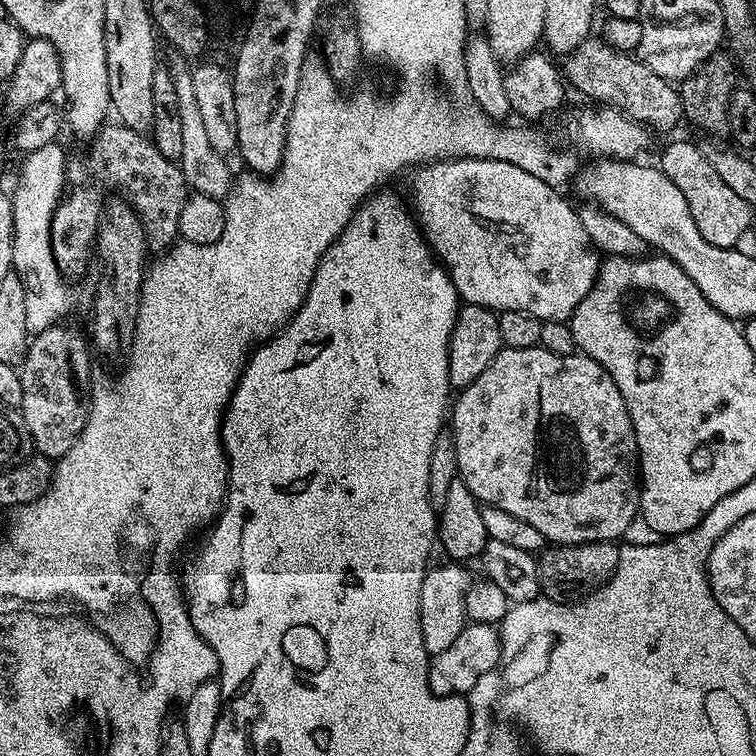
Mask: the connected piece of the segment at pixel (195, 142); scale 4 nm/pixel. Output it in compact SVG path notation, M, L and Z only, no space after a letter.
M177 58L170 64L172 74L172 89L176 92L176 106L178 118L182 120L182 154L178 165L185 176L185 182L193 193L200 192L202 195L224 198L232 191L234 175L232 168L227 164L225 153L216 152L214 146L210 146L206 129L202 122L202 114L198 111L198 101L194 94L194 82L192 81L192 68L184 65L183 59Z

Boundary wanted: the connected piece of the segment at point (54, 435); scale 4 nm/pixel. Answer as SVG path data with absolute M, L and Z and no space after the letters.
M64 327L39 329L31 337L24 363L19 369L22 378L22 402L19 411L32 435L33 449L39 455L49 458L59 458L68 453L70 446L78 442L88 417L89 401L86 393L90 384L72 372L87 370L90 344L78 333Z

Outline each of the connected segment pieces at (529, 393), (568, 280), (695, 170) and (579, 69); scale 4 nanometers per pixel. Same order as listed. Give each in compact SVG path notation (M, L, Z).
M539 346L526 350L501 347L494 362L490 362L490 366L486 366L486 370L482 370L482 374L478 374L478 378L474 378L474 382L457 396L460 397L457 400L455 397L450 408L450 431L458 454L458 476L466 482L470 494L474 494L481 505L514 514L514 518L534 526L534 530L538 530L545 541L556 546L589 544L599 540L616 542L623 537L626 526L630 525L640 510L640 452L636 448L636 435L630 422L630 414L626 410L626 402L622 402L622 390L618 390L614 378L601 364L583 354L550 354L550 350Z
M445 158L439 162L425 163L423 166L417 167L413 172L416 173L412 176L412 200L416 203L416 212L414 208L414 216L418 221L418 227L420 231L423 232L424 239L428 241L428 247L432 249L436 259L439 260L447 270L448 277L454 282L454 286L456 287L456 295L464 304L480 304L484 308L492 309L492 311L497 314L509 312L510 310L518 310L519 312L525 312L534 318L538 318L541 322L546 320L571 321L574 310L578 306L578 302L582 302L582 298L586 298L586 294L590 294L590 290L594 286L596 275L602 263L602 256L597 248L592 245L592 239L588 237L586 230L582 228L579 211L577 211L575 207L572 209L571 206L559 196L561 193L557 191L557 189L546 186L546 182L542 182L542 178L534 178L534 174L526 174L526 170L518 170L518 166L514 166L510 162L502 162L501 160L453 160L451 158Z
M676 140L666 145L658 167L666 174L666 178L670 178L670 182L674 182L674 186L678 186L678 190L682 190L682 198L686 198L686 206L690 206L690 214L694 214L694 222L698 222L699 233L711 246L735 248L742 232L753 227L754 209L722 182L717 171L704 157L699 143Z
M602 38L584 40L582 46L563 57L562 72L567 83L571 87L573 84L582 95L589 96L592 99L589 101L617 108L649 130L657 128L660 132L668 132L676 123L681 123L684 107L677 85L671 80L658 78L658 74L635 55L619 52Z

